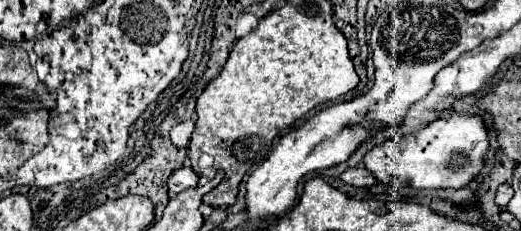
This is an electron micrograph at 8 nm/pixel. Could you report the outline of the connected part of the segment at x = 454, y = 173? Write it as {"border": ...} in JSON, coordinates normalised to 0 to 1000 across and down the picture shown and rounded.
{"border":[[[877,498],[831,524],[781,602],[747,602],[701,671],[701,723],[735,792],[785,801],[797,818],[889,818],[935,706],[939,567],[927,498]]]}

